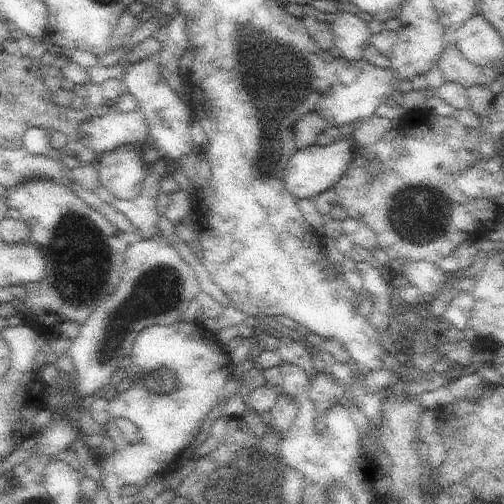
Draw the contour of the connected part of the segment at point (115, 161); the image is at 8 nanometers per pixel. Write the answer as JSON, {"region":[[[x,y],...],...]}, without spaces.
{"region":[[[124,145],[104,153],[96,162],[101,186],[118,199],[134,200],[150,173],[143,152]]]}

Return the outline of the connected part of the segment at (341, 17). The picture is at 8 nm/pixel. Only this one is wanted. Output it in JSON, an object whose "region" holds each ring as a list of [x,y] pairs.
{"region":[[[347,11],[338,12],[335,15],[335,21],[331,23],[335,46],[348,60],[362,59],[372,38],[367,22]]]}

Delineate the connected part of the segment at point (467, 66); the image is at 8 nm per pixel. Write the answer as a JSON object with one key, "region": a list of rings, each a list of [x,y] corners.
{"region":[[[448,44],[439,60],[439,70],[443,78],[451,83],[462,85],[464,88],[472,85],[490,86],[501,74],[497,64],[481,67],[467,59],[454,44]]]}

